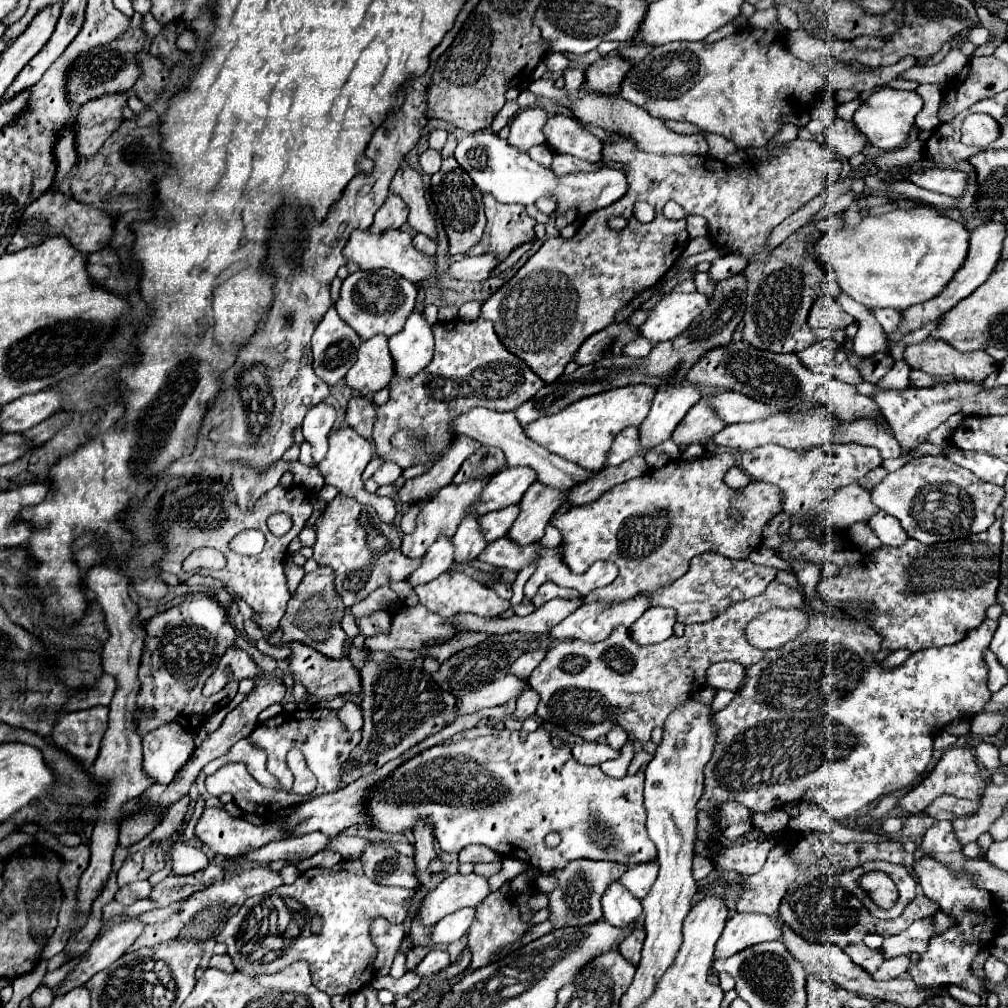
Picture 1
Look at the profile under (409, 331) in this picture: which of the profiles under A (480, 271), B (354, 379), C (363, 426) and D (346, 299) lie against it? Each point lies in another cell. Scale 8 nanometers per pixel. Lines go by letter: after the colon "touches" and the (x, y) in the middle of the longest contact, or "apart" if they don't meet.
A: apart
B: touches (392, 357)
C: apart
D: touches (403, 325)

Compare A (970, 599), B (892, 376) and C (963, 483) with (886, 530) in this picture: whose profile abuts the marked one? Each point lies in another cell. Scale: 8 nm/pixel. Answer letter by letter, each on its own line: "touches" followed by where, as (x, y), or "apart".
A: touches (895, 545)
B: apart
C: touches (897, 520)

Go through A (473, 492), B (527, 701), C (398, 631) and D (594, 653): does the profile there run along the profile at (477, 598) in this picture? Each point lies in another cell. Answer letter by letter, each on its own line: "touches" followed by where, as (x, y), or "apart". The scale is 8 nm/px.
A: apart
B: apart
C: touches (434, 611)
D: apart

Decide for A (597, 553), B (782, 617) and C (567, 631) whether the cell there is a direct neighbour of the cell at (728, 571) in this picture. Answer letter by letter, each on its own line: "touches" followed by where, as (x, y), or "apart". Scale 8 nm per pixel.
A: touches (689, 567)
B: apart
C: touches (647, 598)

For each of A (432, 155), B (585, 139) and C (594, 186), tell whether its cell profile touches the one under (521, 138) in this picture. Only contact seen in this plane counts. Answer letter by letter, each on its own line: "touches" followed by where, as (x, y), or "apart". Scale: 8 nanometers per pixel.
A: apart
B: touches (543, 131)
C: touches (515, 147)

